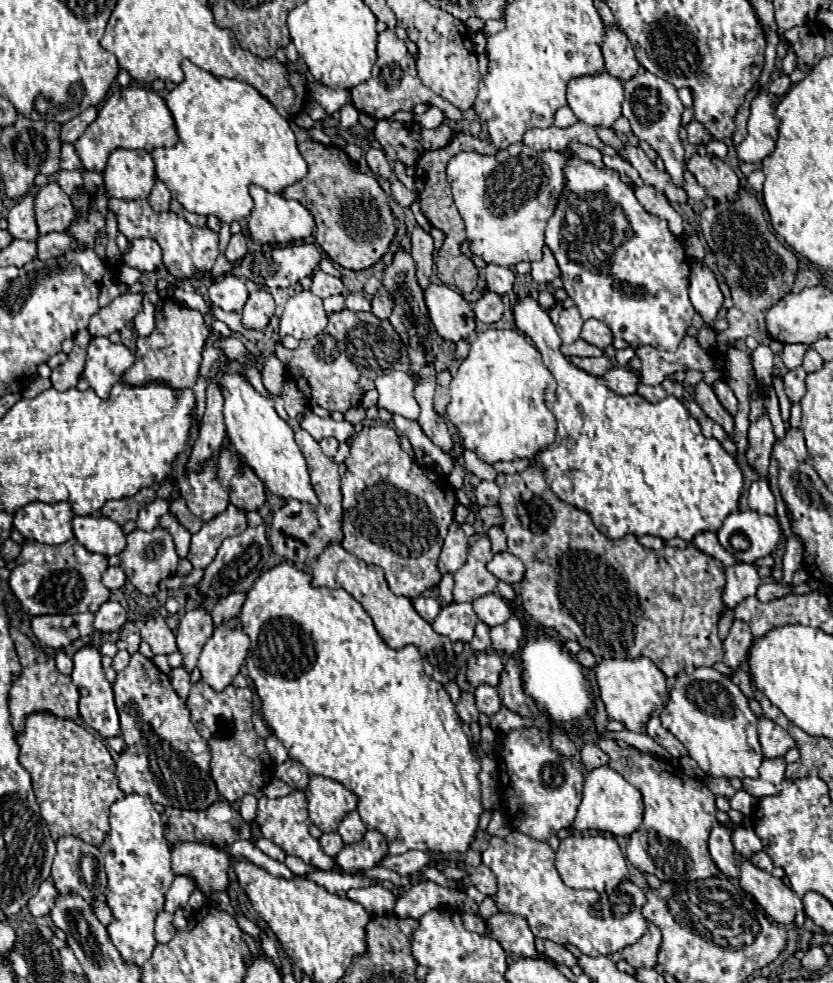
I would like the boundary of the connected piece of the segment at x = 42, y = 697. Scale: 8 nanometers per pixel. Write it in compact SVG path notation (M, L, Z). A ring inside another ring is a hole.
M10 626L10 636L14 640L14 646L16 646L20 664L22 664L22 672L12 678L12 688L10 688L10 694L8 694L8 706L10 706L14 732L20 734L24 730L24 718L28 714L40 712L40 710L52 712L52 714L56 714L60 718L76 720L80 716L78 714L78 698L80 698L80 694L78 694L78 688L72 684L70 676L62 674L56 668L54 658L48 656L38 646L34 646L32 640L26 634L22 634L18 628Z

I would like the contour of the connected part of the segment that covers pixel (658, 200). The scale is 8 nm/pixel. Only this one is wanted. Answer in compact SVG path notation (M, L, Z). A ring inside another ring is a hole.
M640 186L634 192L636 192L638 202L644 206L644 210L648 210L650 214L656 214L658 218L664 218L668 222L668 228L672 230L672 234L682 236L682 232L684 232L684 220L670 206L668 198L662 192L658 192L654 186Z

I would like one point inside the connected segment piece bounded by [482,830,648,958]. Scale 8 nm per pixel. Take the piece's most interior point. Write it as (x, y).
(528, 883)

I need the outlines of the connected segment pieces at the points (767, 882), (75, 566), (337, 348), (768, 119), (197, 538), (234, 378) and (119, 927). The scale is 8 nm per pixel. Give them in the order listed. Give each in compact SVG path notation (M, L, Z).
M750 862L740 866L740 886L754 896L776 924L792 924L796 912L802 910L802 900L780 878L774 878Z
M76 538L60 546L28 540L16 558L16 568L12 570L8 584L22 610L30 616L72 614L72 606L102 606L110 598L110 590L100 580L106 568L106 556L88 552Z
M350 310L332 314L326 330L312 340L300 340L296 350L276 344L276 356L284 362L288 376L296 382L310 406L322 406L342 414L360 404L364 392L374 388L376 376L392 370L408 372L410 368L406 348L388 320L380 320L372 312Z
M760 92L752 100L748 118L748 136L736 146L740 162L762 162L772 154L778 138L778 118L774 116L772 100L766 92Z
M230 504L226 508L226 512L212 518L210 522L206 522L192 536L188 560L192 562L194 568L206 568L214 560L216 550L222 544L222 540L242 534L244 530L246 530L246 514Z
M224 372L220 392L224 396L224 420L226 434L232 448L244 458L244 462L256 472L256 476L278 496L296 498L300 502L318 504L318 498L310 486L306 460L294 442L292 428L276 414L272 398L262 396L254 386L238 372Z
M130 794L110 806L110 828L108 838L100 846L108 874L106 903L114 916L108 934L126 962L142 966L156 946L154 920L164 906L166 890L174 880L170 850L164 840L164 824L150 798Z

